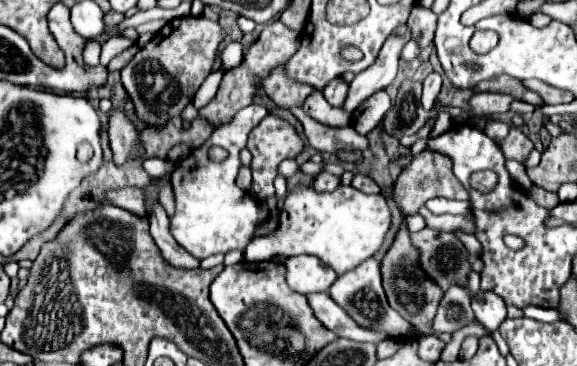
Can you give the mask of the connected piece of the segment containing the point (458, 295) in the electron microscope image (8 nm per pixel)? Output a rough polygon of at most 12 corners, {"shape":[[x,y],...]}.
{"shape":[[450,288],[432,330],[456,332],[472,322],[470,292]]}

